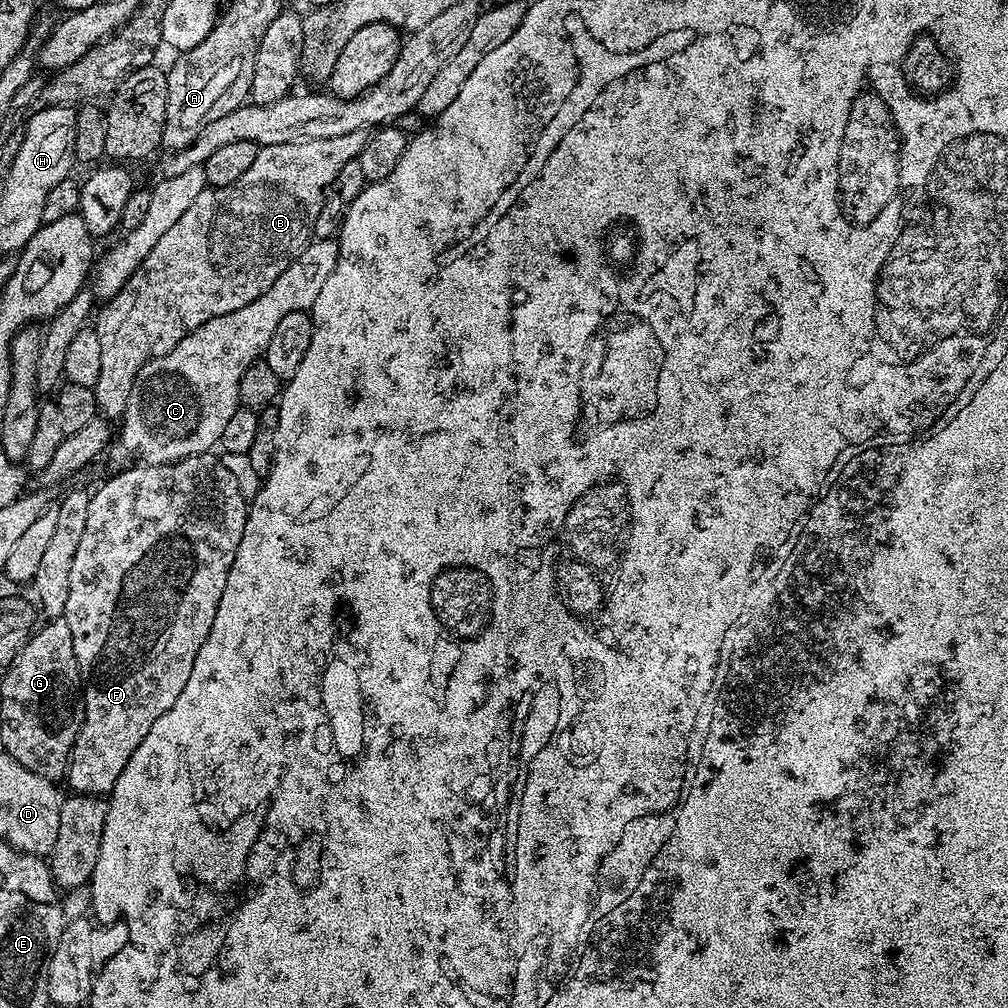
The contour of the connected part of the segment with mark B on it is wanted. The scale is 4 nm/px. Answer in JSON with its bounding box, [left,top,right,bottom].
[94,130,369,417]

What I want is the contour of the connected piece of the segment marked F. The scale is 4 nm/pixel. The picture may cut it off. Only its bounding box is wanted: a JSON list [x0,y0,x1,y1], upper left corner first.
[62,454,249,797]

